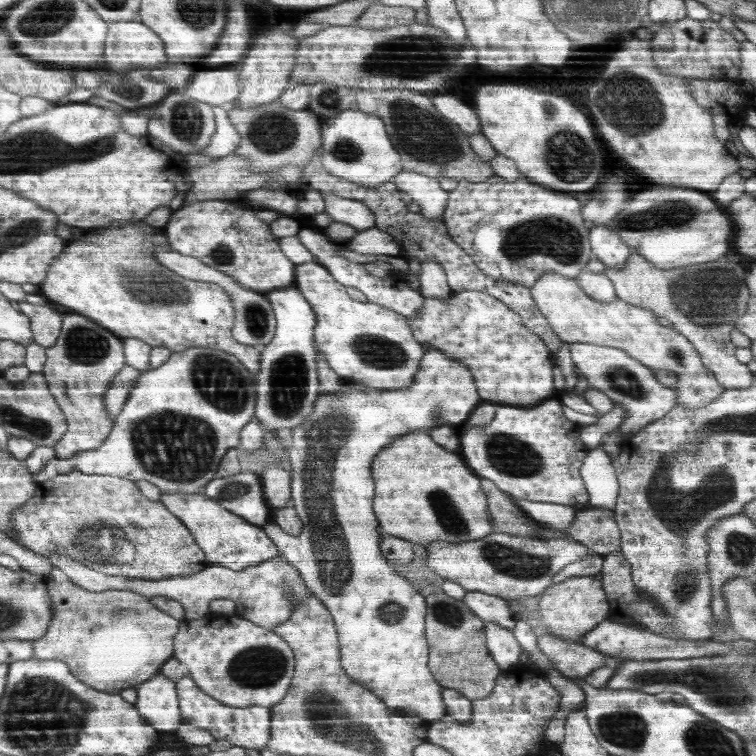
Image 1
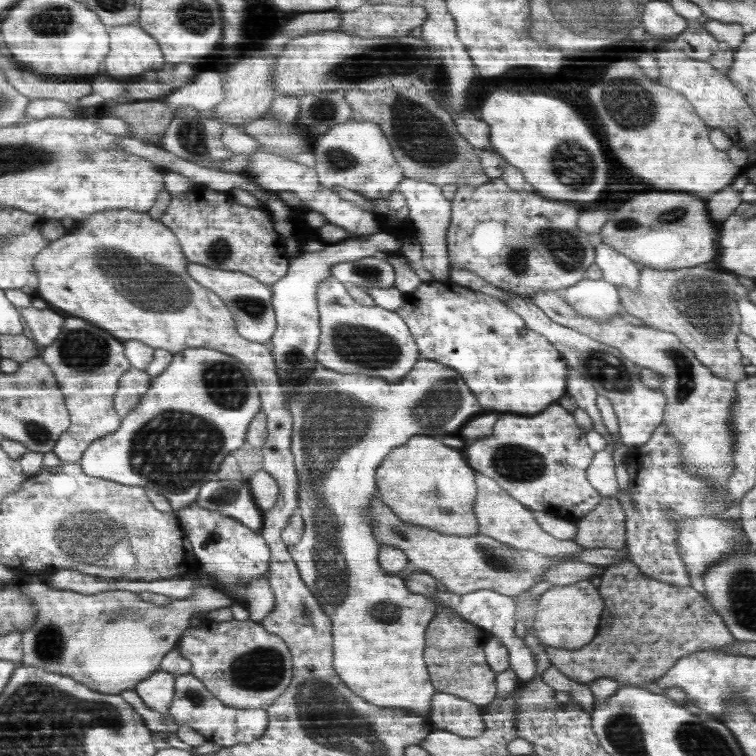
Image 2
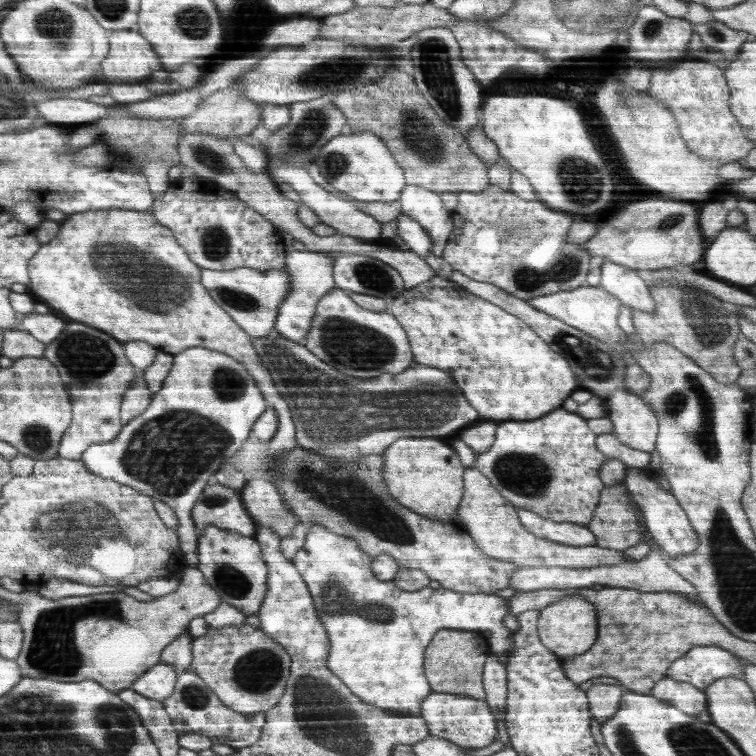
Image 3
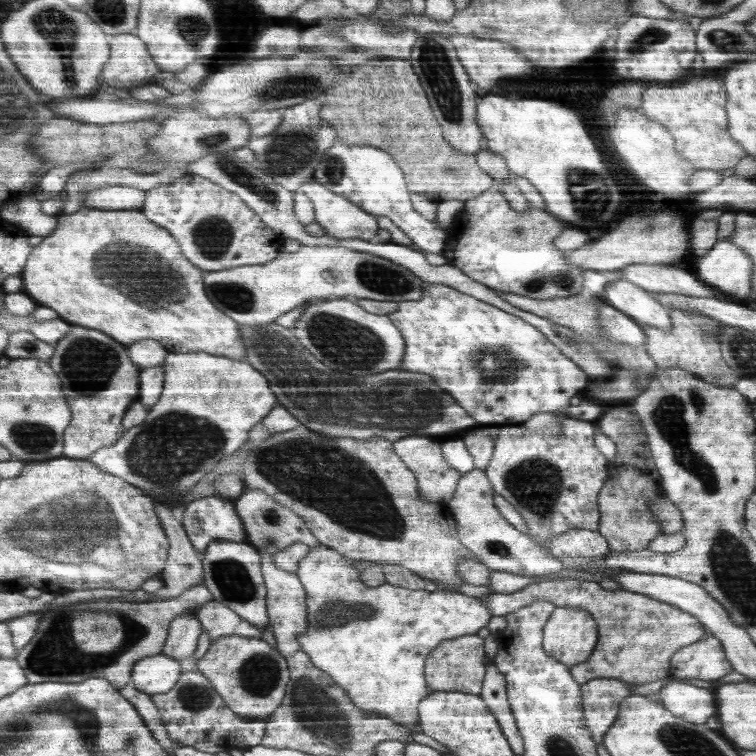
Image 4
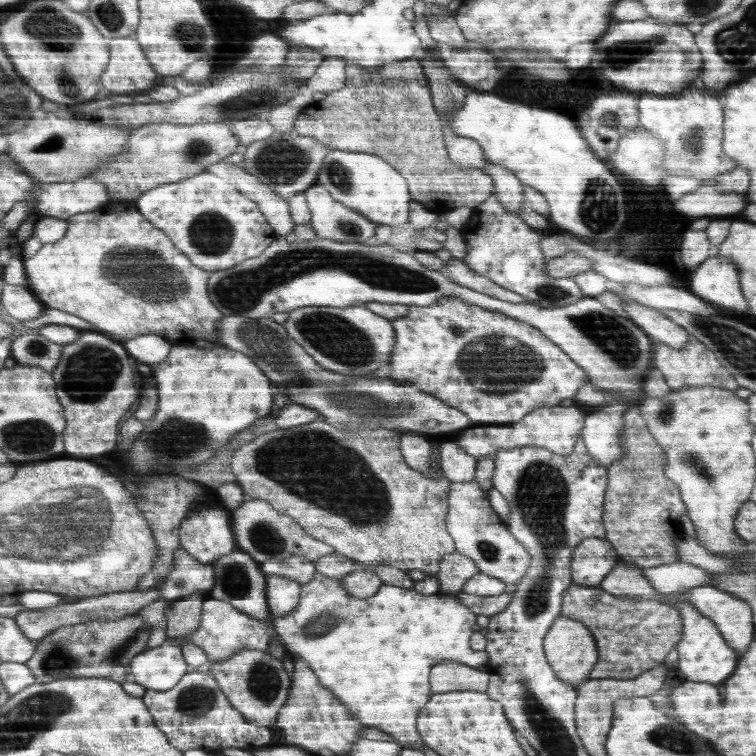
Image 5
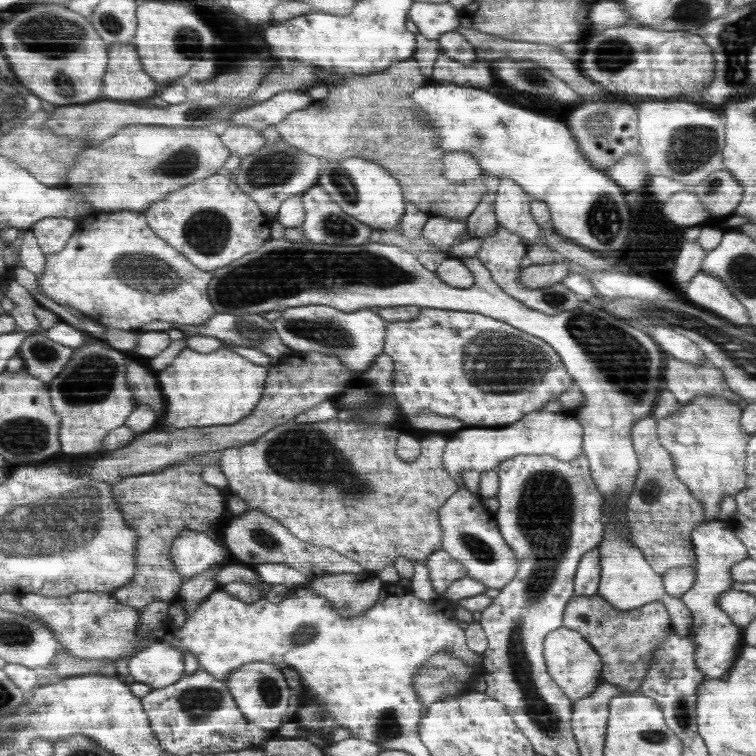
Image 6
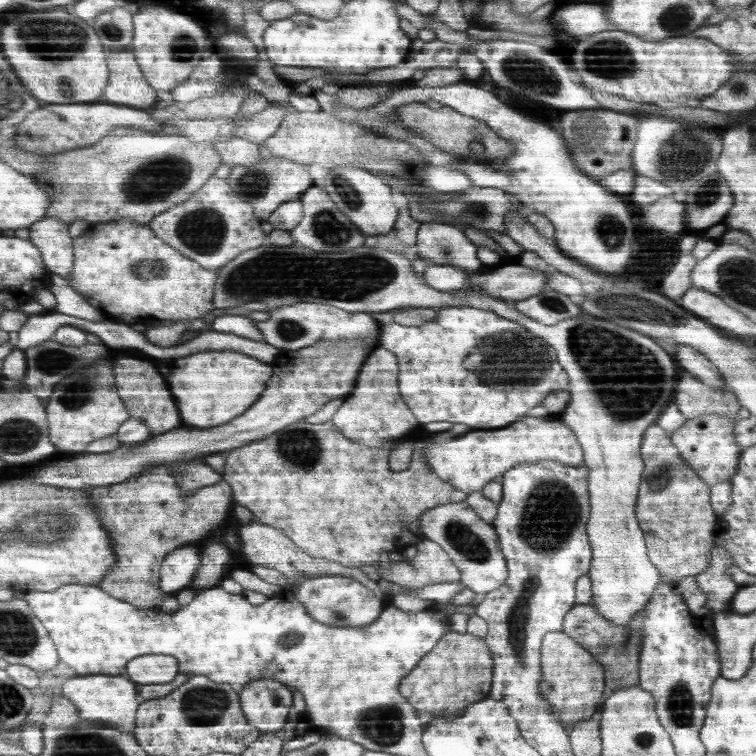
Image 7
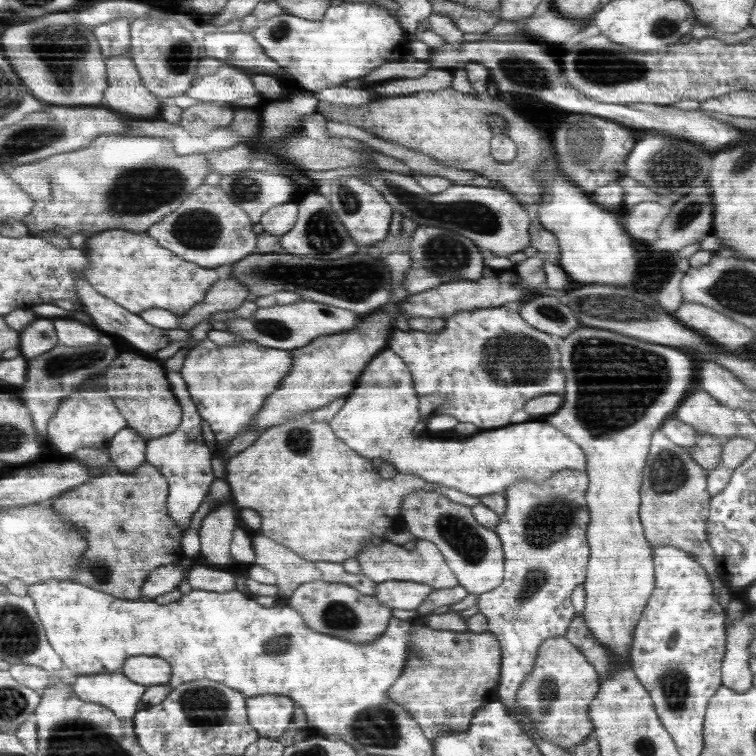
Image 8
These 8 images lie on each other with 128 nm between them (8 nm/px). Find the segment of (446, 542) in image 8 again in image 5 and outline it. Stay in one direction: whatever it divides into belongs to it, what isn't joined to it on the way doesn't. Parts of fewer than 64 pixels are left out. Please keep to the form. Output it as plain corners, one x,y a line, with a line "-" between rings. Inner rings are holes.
475,478
468,482
452,483
448,501
447,526
456,552
474,560
480,573
503,583
514,584
527,576
531,564
529,550
510,532
501,515
489,502
489,493

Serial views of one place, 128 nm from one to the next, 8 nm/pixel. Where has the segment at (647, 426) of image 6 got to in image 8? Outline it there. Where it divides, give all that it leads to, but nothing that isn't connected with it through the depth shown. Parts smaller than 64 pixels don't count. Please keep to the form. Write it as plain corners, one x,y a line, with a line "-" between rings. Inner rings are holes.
658,429
649,446
639,492
641,498
639,519
644,536
652,547
671,544
685,550
688,554
693,554
700,566
708,570
718,604
726,610
734,594
725,585
723,577
719,577
716,554
708,539
707,521
714,498
714,495
709,493
709,474
694,462
690,449
686,446
678,446
678,443
673,440
672,430
665,434
663,430

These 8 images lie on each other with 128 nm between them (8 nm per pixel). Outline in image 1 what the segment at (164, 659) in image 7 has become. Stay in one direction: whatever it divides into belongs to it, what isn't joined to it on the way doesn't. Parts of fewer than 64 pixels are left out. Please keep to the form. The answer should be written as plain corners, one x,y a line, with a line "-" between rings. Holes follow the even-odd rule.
158,672
149,681
138,685
136,690
134,706
138,712
153,723
155,730
164,734
176,733
178,726
185,721
181,715
176,682

